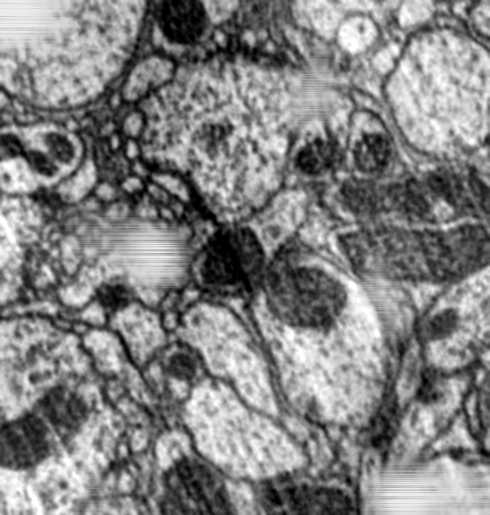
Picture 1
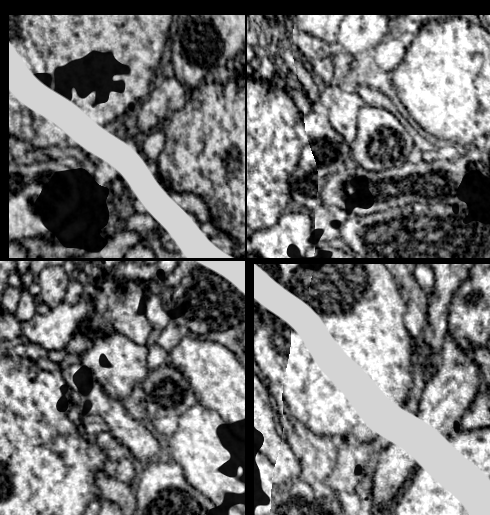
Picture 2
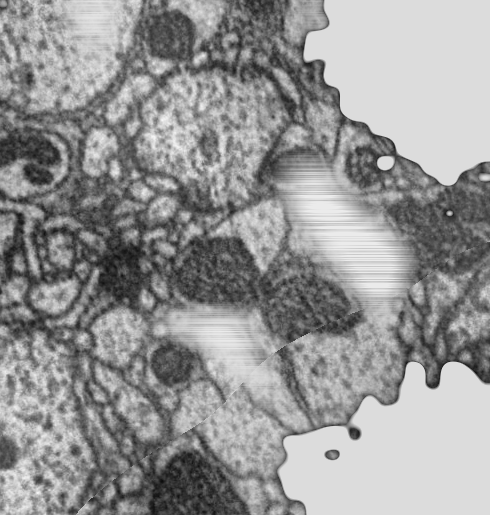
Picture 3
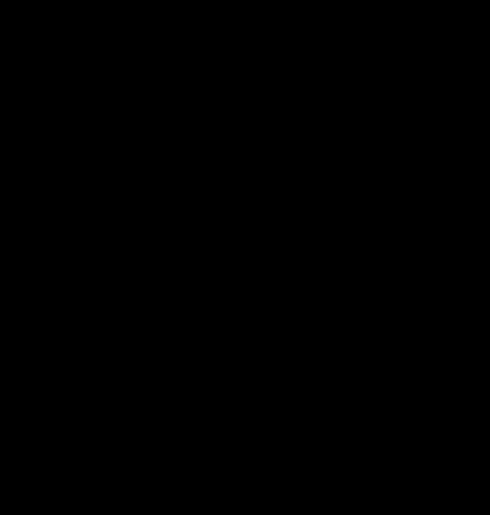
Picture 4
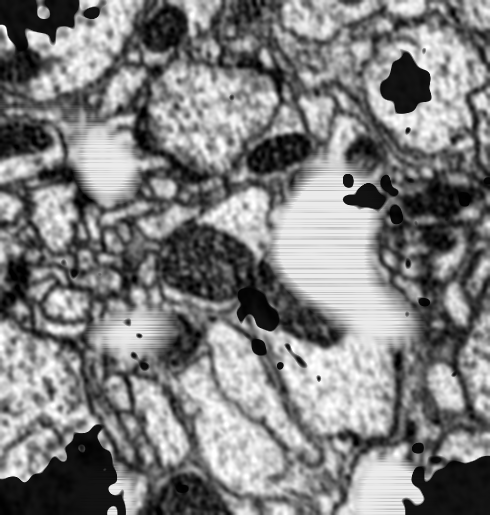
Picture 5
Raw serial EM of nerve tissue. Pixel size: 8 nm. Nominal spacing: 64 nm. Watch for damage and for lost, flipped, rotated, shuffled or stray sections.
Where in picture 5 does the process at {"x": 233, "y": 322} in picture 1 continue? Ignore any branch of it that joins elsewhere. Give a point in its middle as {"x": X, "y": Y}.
{"x": 238, "y": 366}

